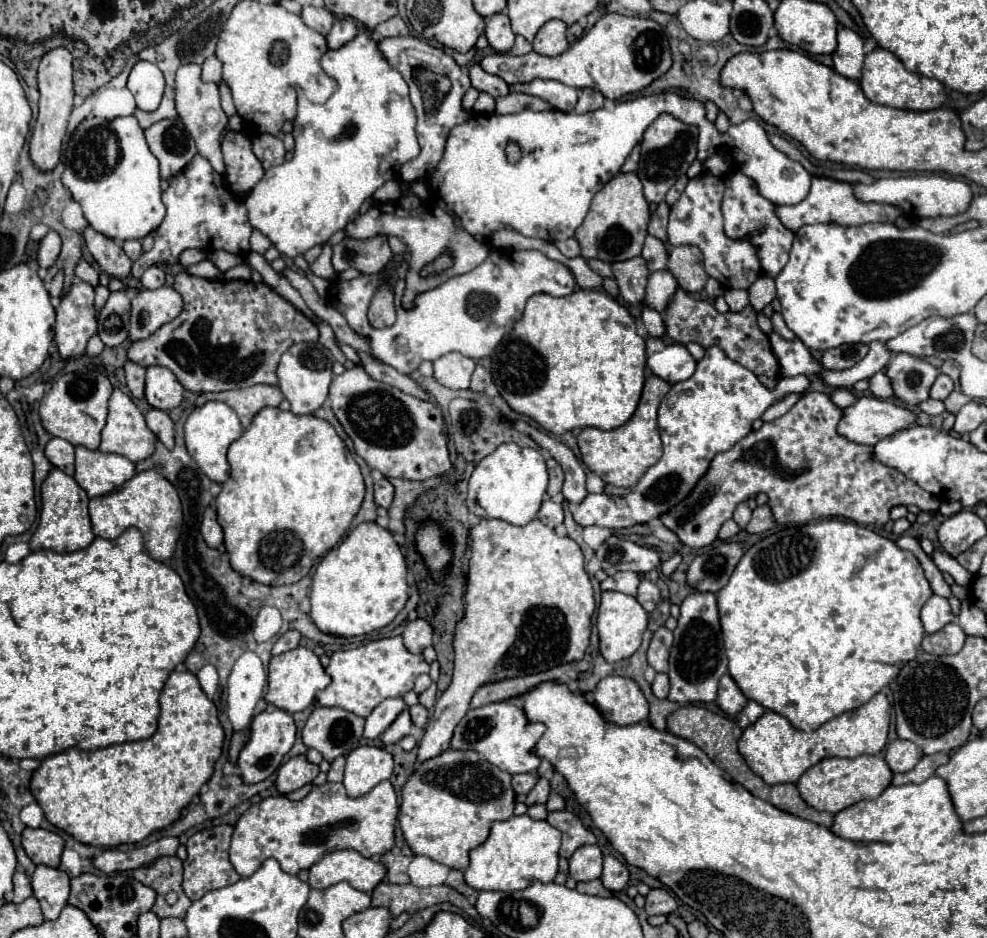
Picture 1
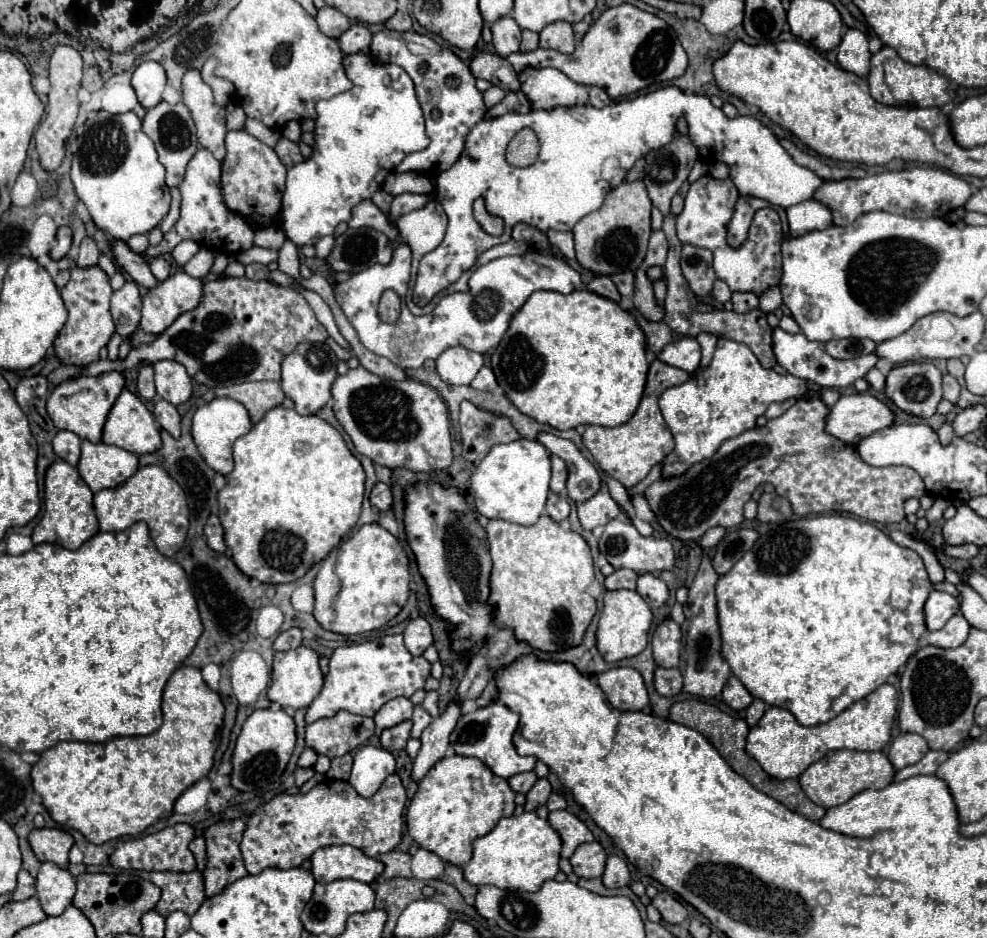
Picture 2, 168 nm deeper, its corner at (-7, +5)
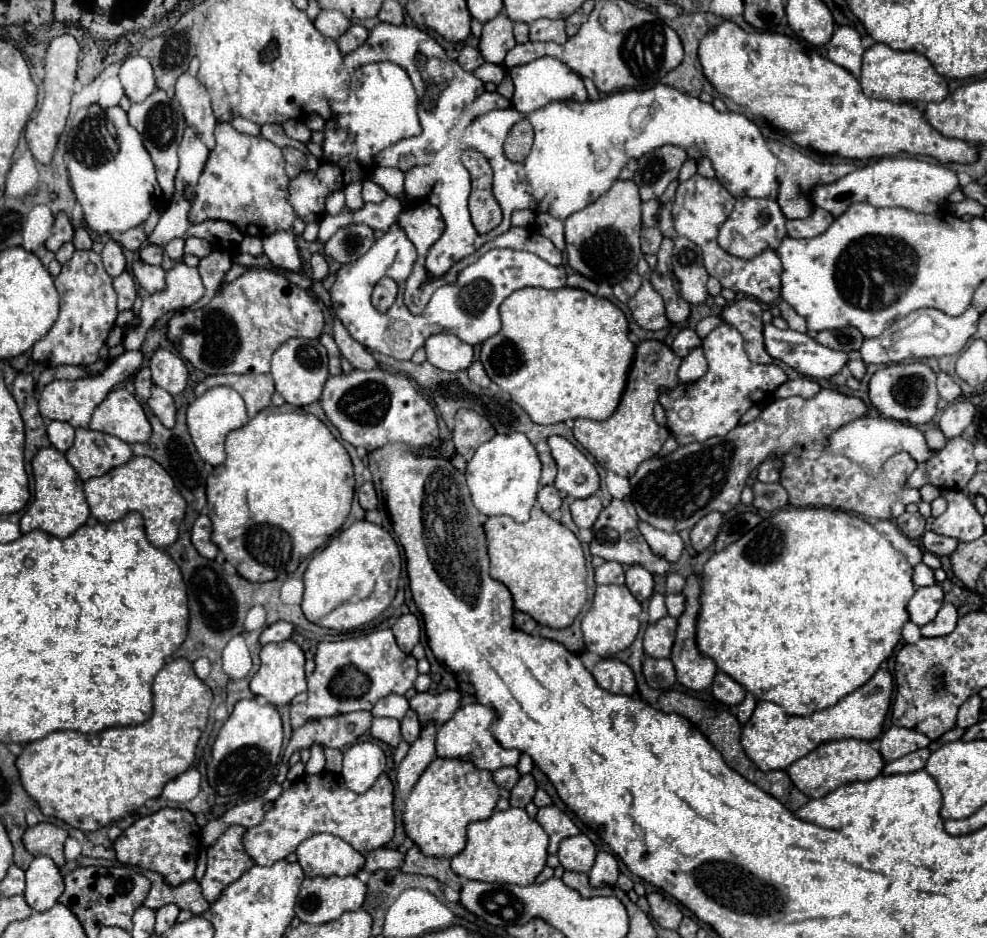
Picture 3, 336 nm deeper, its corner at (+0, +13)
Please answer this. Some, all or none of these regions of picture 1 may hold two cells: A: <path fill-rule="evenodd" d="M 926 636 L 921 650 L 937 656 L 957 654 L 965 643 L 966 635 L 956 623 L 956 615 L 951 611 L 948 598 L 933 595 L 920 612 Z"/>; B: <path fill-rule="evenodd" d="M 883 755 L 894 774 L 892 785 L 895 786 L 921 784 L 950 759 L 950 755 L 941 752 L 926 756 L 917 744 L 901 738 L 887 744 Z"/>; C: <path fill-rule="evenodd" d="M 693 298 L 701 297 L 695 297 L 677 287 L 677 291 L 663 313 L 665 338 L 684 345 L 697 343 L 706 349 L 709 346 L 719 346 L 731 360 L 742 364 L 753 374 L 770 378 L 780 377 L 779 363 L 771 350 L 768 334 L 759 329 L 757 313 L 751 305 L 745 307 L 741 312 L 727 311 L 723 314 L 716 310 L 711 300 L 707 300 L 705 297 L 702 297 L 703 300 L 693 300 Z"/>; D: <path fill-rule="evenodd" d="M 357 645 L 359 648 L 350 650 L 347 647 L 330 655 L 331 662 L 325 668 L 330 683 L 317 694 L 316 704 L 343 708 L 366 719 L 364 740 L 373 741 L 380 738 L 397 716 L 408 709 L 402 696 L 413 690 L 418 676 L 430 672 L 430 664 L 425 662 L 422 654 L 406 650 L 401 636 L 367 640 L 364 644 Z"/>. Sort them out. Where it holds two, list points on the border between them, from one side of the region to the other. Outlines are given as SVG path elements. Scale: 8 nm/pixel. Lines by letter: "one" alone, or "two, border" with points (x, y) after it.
A: two, border (955, 622), (946, 624), (936, 632), (926, 634)
B: two, border (923, 754), (911, 769), (894, 774)
C: one
D: two, border (401, 698), (386, 697), (370, 712), (366, 719)

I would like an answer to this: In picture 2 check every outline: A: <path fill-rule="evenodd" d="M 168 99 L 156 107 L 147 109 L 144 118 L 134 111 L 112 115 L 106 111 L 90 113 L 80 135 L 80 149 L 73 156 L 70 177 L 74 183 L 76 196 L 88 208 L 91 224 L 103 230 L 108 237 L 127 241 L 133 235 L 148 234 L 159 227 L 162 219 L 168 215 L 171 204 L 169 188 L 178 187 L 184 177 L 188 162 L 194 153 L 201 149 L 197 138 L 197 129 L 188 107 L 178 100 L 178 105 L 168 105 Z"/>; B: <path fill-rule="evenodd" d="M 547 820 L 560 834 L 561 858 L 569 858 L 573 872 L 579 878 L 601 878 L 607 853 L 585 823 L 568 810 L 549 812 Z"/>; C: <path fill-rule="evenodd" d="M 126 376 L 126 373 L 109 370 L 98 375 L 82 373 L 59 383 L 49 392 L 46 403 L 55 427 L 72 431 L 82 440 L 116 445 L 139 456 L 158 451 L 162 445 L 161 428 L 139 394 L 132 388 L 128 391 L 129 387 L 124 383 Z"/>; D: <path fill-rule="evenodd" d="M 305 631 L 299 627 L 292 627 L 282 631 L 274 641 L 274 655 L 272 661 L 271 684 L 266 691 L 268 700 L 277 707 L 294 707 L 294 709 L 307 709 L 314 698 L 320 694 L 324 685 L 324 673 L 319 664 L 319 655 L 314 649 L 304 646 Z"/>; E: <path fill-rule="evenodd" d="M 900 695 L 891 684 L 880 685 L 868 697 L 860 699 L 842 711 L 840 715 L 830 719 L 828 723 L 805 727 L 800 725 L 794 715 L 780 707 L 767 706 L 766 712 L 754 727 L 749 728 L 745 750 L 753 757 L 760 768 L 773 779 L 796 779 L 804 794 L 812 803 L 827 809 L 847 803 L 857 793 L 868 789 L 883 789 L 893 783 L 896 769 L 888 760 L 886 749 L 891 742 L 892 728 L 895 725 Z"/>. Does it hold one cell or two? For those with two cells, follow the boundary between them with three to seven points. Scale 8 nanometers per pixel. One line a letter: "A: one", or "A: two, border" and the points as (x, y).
A: two, border (141, 118), (141, 128), (151, 140), (157, 160), (164, 167), (164, 182), (168, 188)
B: two, border (594, 840), (581, 844), (569, 858)
C: two, border (126, 386), (119, 392), (107, 413), (102, 429), (102, 441)
D: two, border (302, 644), (294, 648), (275, 652)
E: two, border (885, 751), (845, 748), (829, 750), (816, 760), (798, 779)

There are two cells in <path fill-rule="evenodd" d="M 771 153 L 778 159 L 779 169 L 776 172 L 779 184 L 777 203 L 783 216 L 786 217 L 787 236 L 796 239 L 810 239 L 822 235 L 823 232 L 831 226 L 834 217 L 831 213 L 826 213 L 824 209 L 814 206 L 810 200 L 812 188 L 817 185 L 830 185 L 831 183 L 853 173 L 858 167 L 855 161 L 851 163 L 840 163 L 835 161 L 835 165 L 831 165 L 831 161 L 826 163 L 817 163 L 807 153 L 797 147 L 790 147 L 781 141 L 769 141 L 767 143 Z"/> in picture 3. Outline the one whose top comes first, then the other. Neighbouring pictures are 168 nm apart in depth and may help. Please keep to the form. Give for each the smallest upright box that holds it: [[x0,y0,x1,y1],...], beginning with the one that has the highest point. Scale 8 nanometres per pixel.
[[767,141,858,219],[786,206,834,239]]

